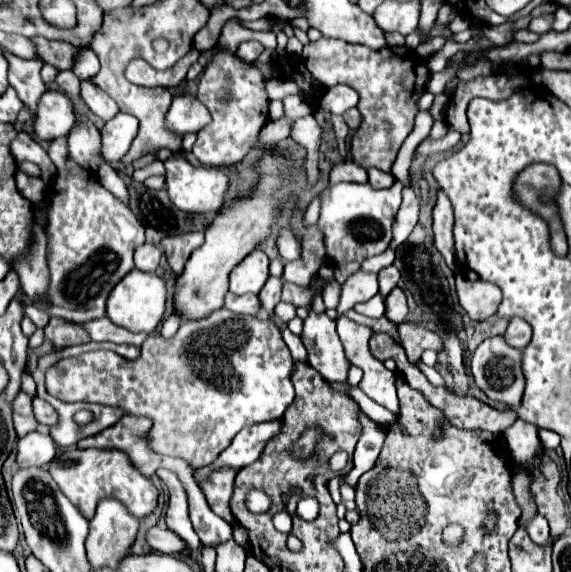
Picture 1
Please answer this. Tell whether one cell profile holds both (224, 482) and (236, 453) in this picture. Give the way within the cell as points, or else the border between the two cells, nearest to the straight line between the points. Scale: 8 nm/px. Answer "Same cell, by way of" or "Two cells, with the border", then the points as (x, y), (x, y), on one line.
Two cells, with the border (199, 484), (214, 469), (220, 468), (221, 466), (241, 468)

